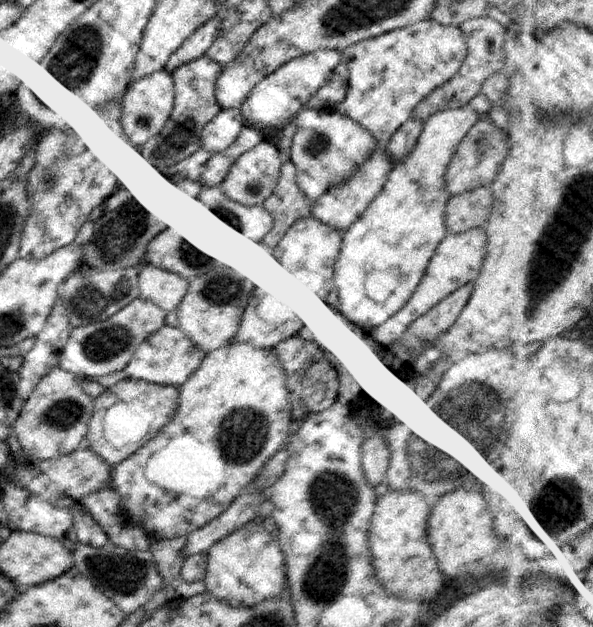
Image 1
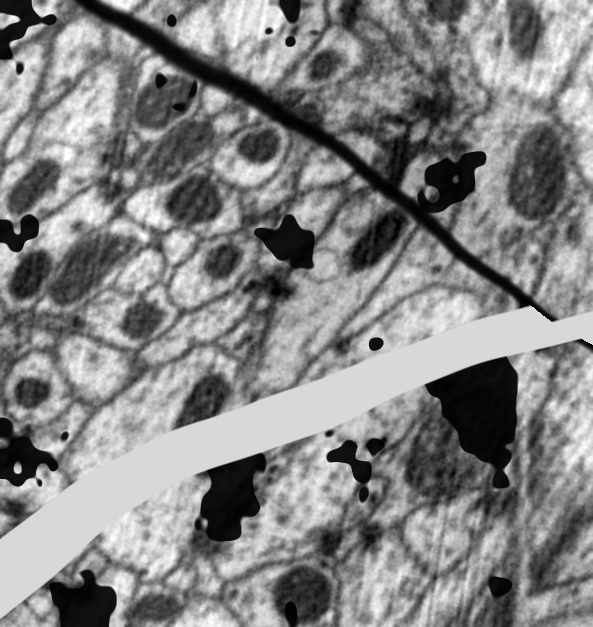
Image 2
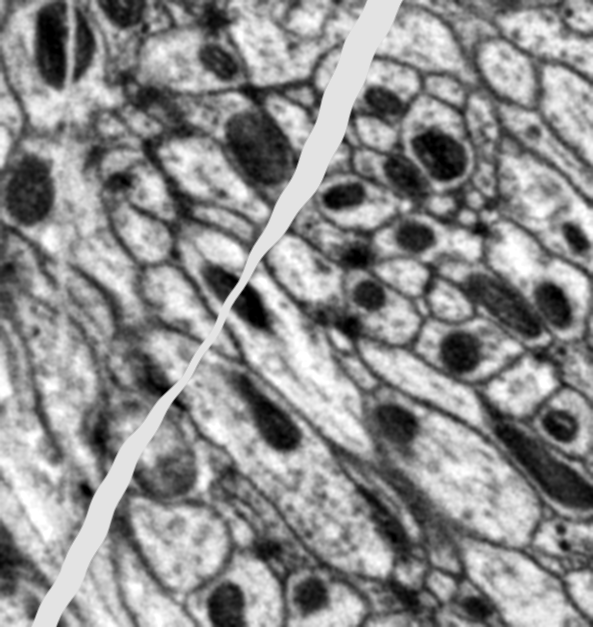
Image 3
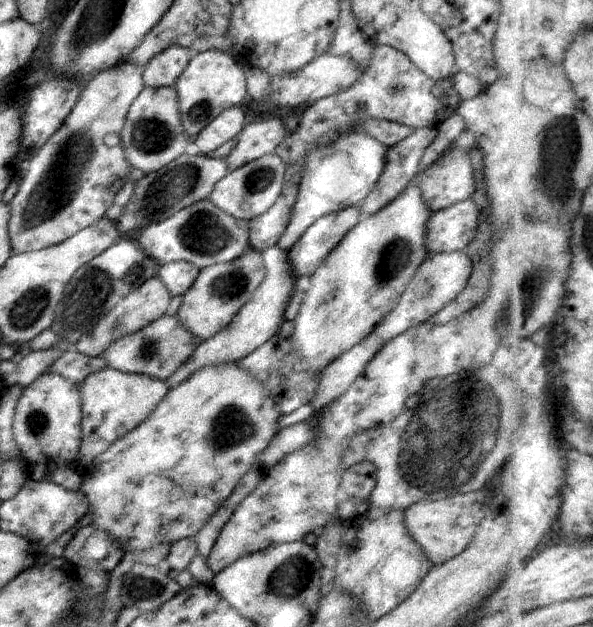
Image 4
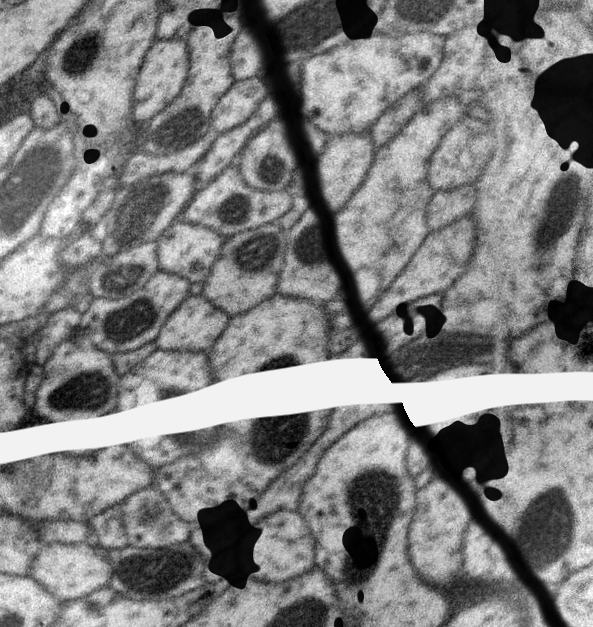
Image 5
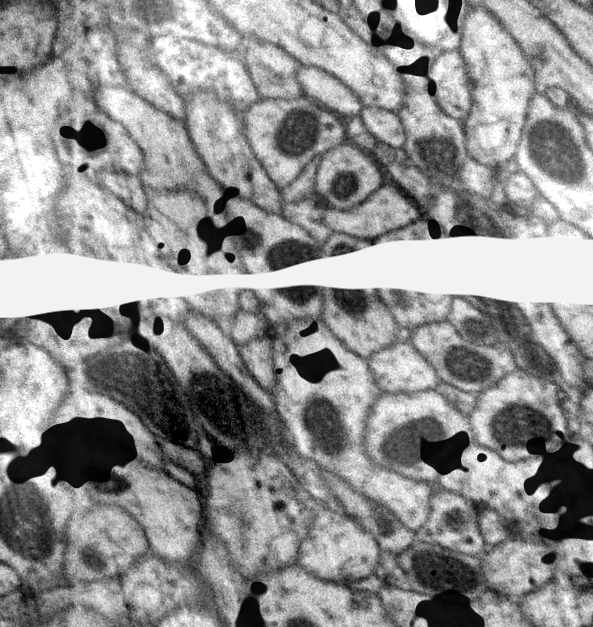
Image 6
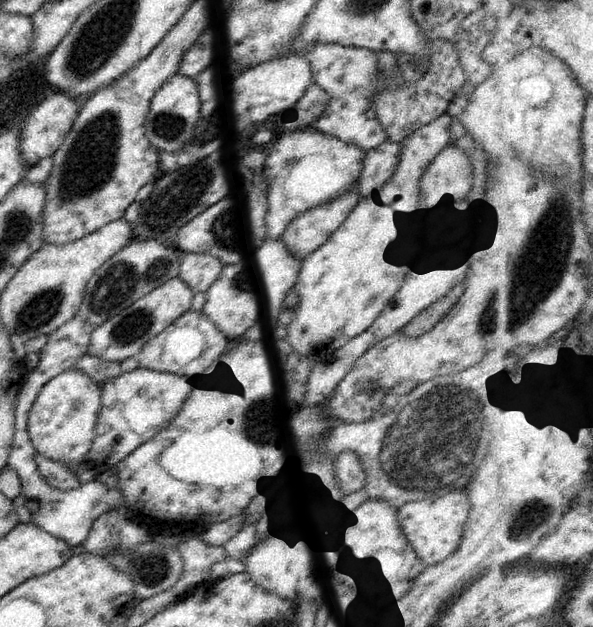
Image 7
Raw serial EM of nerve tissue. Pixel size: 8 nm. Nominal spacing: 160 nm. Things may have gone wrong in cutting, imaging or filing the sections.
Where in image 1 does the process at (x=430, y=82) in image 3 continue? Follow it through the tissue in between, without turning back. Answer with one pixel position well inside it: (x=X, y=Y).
(x=197, y=46)

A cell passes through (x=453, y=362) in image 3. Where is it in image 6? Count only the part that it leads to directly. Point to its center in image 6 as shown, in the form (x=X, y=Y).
(x=399, y=369)

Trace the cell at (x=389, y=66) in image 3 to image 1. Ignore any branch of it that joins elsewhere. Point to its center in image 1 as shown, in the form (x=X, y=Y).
(x=195, y=105)

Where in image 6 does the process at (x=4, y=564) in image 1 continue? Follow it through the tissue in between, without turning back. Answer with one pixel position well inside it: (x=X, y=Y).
(x=518, y=567)

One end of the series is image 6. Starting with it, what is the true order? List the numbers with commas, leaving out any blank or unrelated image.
6, 5, 1, 7, 4, 2, 3

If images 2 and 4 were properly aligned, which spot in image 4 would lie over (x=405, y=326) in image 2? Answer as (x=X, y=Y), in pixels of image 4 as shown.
(x=405, y=358)

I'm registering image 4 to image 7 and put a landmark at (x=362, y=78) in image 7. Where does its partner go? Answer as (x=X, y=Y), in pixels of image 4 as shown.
(x=377, y=75)

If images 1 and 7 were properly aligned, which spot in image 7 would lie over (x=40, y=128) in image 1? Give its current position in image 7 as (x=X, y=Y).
(x=69, y=114)

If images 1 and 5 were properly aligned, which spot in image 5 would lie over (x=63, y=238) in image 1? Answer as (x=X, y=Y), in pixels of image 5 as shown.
(x=84, y=209)

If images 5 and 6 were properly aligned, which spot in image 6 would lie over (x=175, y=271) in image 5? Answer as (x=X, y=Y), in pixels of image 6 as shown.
(x=430, y=317)

